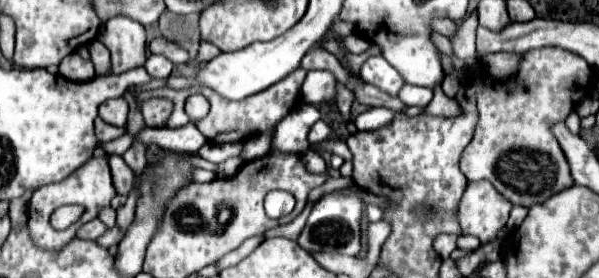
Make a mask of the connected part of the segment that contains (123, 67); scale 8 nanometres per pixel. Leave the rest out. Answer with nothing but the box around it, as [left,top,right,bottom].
[99,16,145,74]

